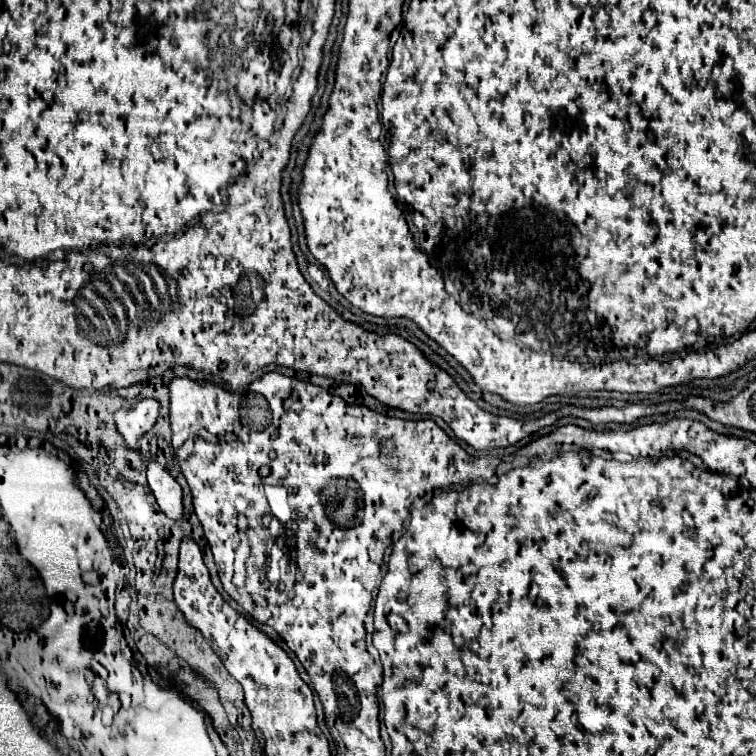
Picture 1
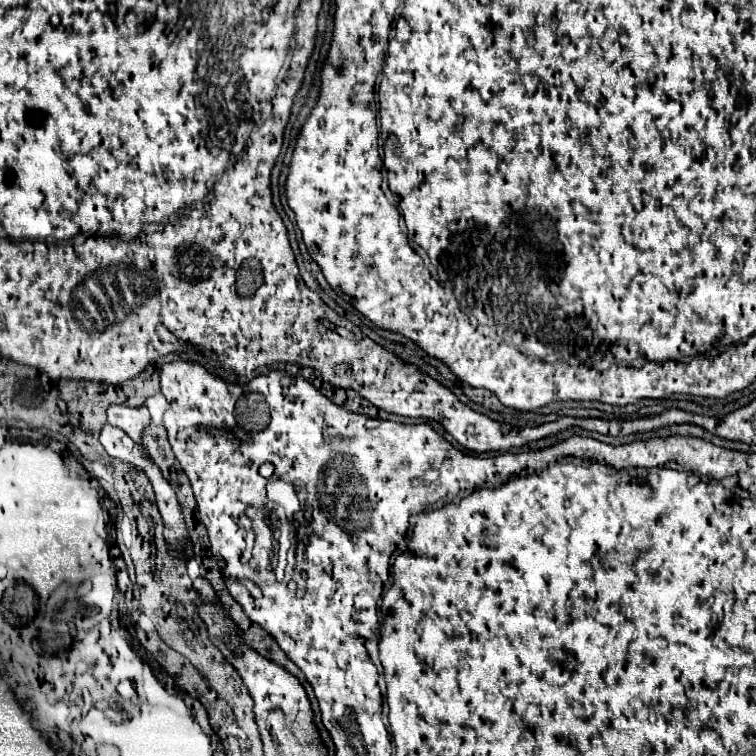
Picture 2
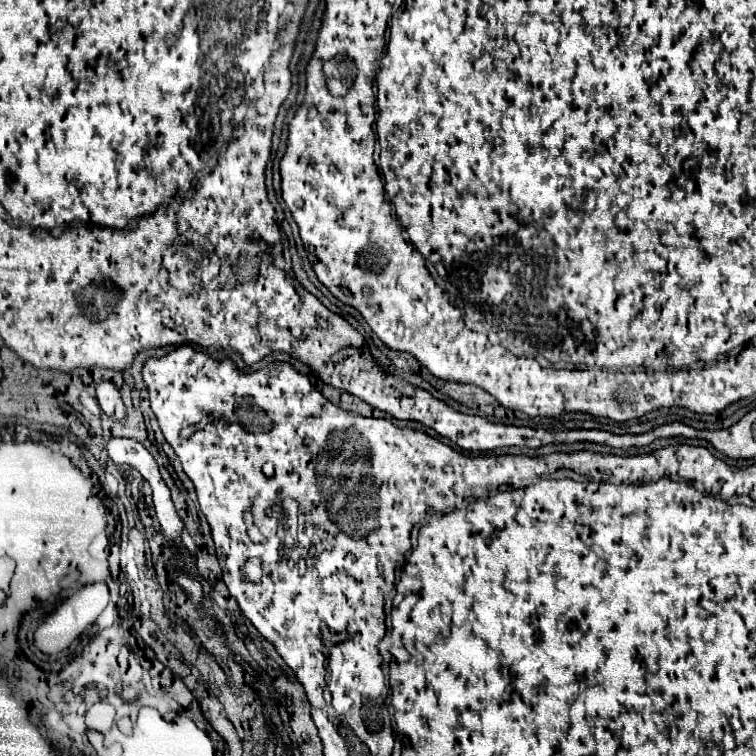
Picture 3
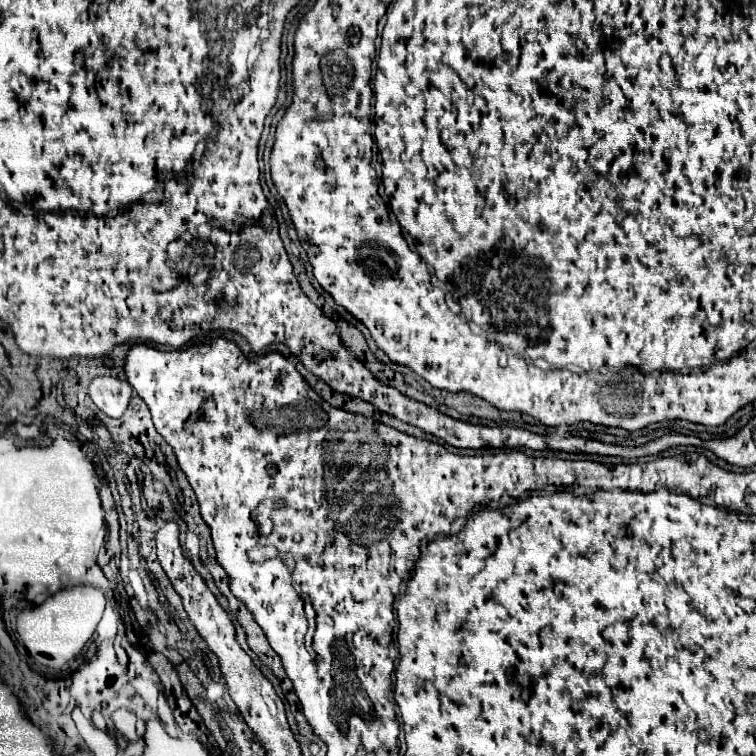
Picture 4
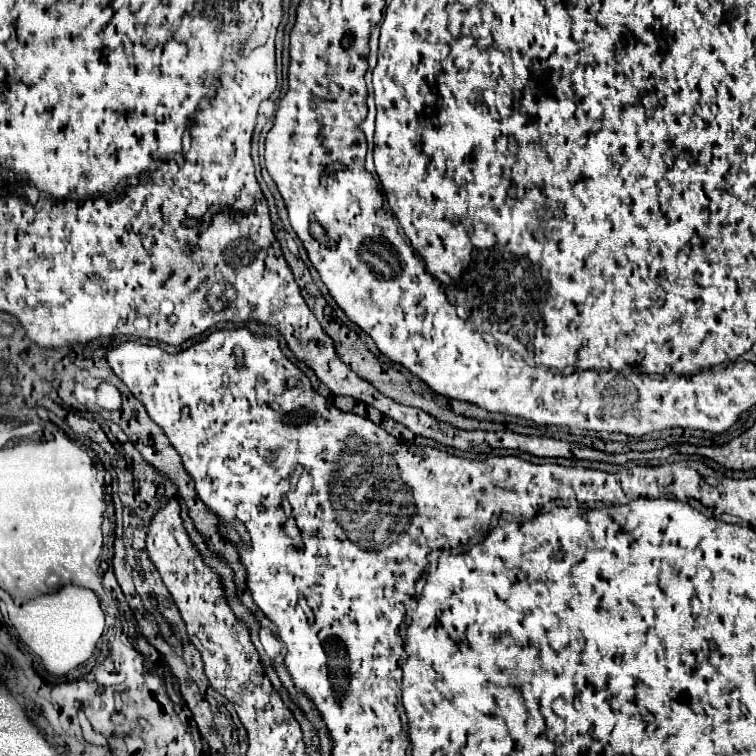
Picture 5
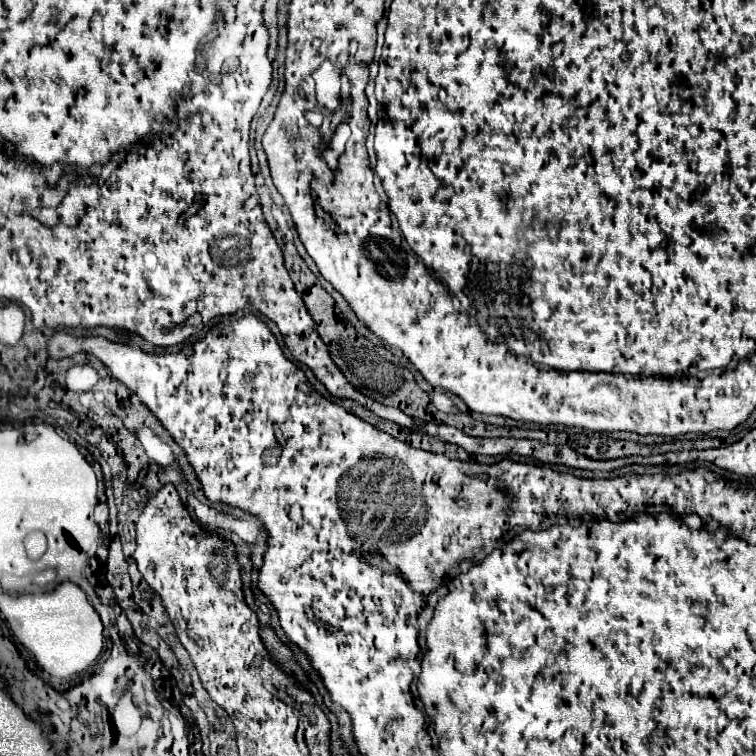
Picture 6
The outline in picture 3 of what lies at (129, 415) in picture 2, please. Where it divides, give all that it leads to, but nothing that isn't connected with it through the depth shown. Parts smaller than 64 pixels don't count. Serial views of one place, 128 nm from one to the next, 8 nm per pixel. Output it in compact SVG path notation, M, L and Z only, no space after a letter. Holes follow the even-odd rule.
M104 380L96 386L96 400L104 410L104 414L110 416L112 420L122 420L126 416L126 408L120 398L120 392L110 380Z

